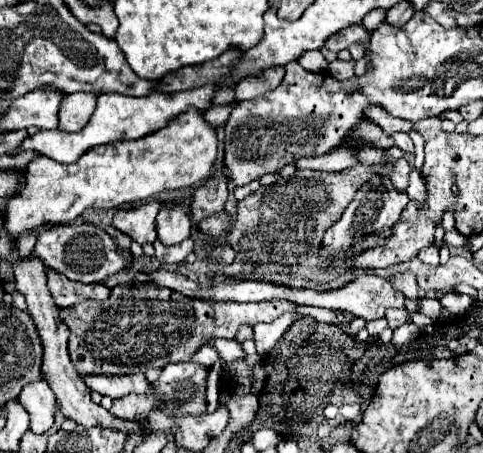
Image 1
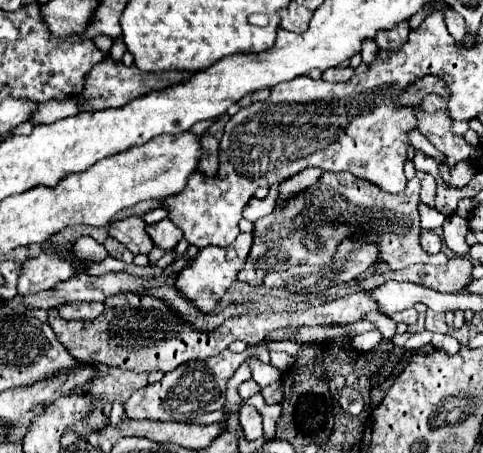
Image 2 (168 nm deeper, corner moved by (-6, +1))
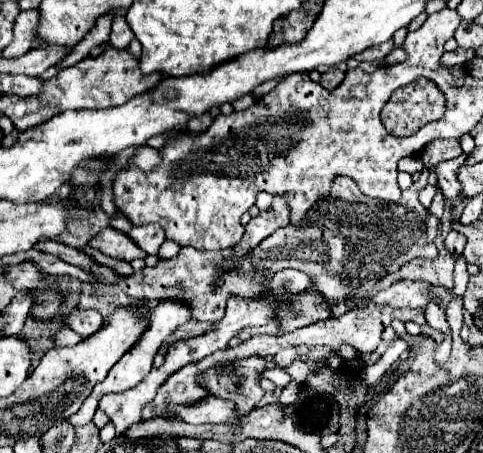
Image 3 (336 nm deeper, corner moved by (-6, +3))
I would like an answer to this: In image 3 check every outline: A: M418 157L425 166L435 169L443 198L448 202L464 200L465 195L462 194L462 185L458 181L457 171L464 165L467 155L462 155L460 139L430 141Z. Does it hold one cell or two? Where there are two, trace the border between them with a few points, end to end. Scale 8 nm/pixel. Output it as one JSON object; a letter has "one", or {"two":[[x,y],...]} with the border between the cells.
{"A":{"two":[[461,155],[437,163],[433,167]]}}

